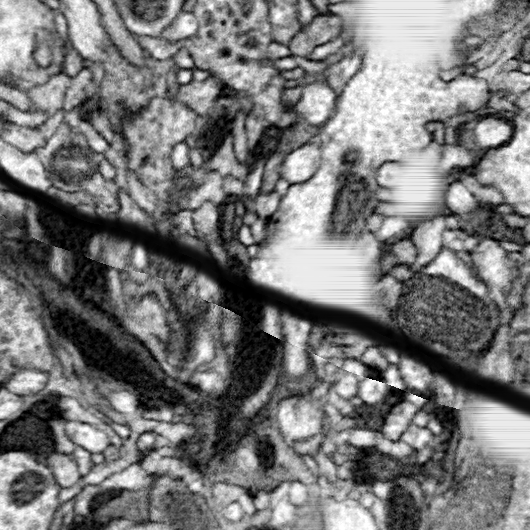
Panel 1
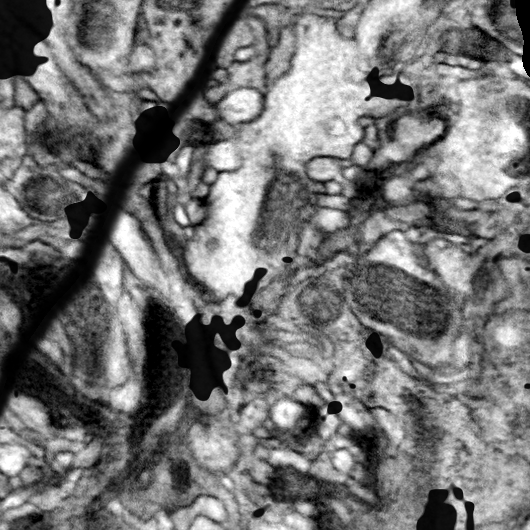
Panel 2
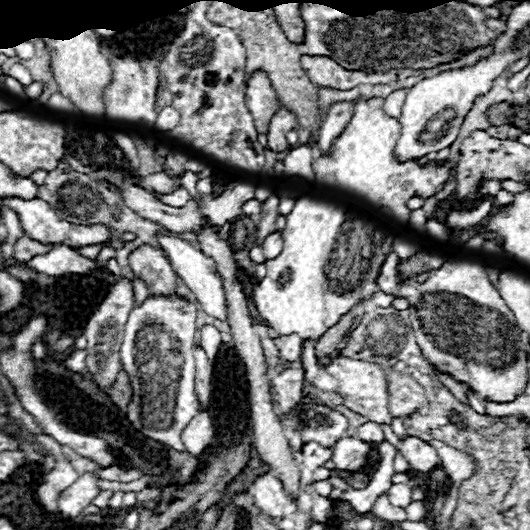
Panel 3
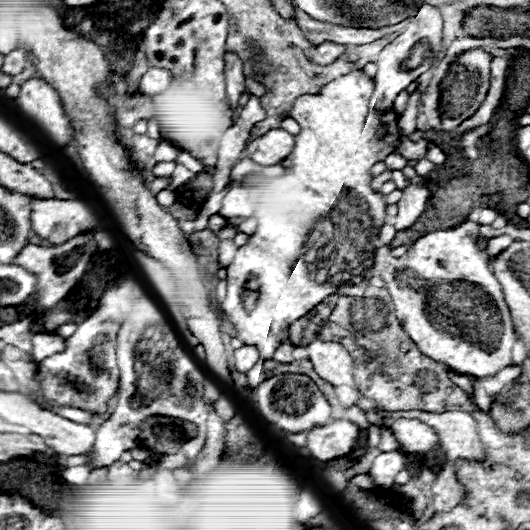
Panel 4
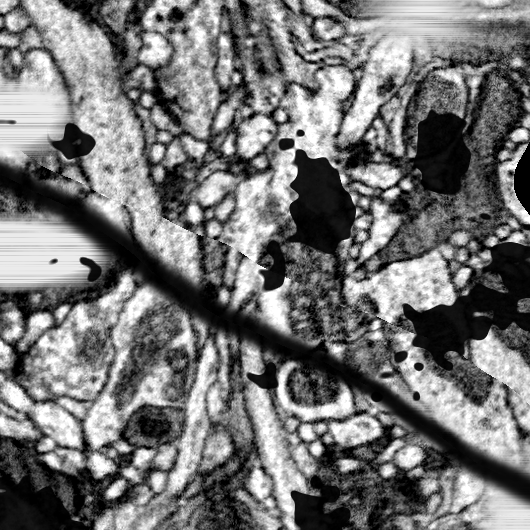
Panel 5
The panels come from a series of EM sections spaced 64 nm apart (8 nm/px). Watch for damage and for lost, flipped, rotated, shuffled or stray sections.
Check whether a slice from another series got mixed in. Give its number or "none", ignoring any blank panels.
none

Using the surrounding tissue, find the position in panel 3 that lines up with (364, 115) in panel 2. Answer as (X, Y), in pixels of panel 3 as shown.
(411, 197)

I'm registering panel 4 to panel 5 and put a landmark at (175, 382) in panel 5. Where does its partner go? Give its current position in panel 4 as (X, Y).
(185, 397)

